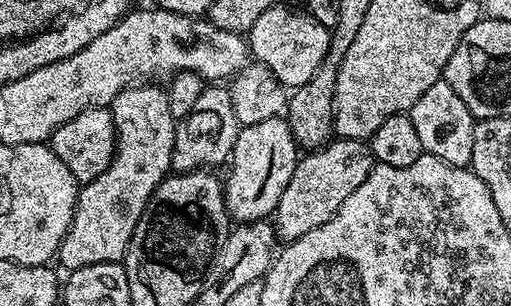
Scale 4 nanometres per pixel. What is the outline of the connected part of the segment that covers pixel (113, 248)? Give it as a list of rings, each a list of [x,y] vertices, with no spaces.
[[[131,84],[114,96],[110,109],[116,125],[116,154],[111,164],[94,180],[83,183],[76,196],[76,207],[70,228],[60,245],[58,262],[71,272],[78,268],[86,268],[86,264],[106,264],[107,262],[123,262],[128,251],[130,240],[134,236],[134,228],[146,208],[152,193],[158,184],[169,177],[172,170],[172,153],[174,152],[174,132],[177,119],[172,117],[168,92],[163,85],[144,86]]]

